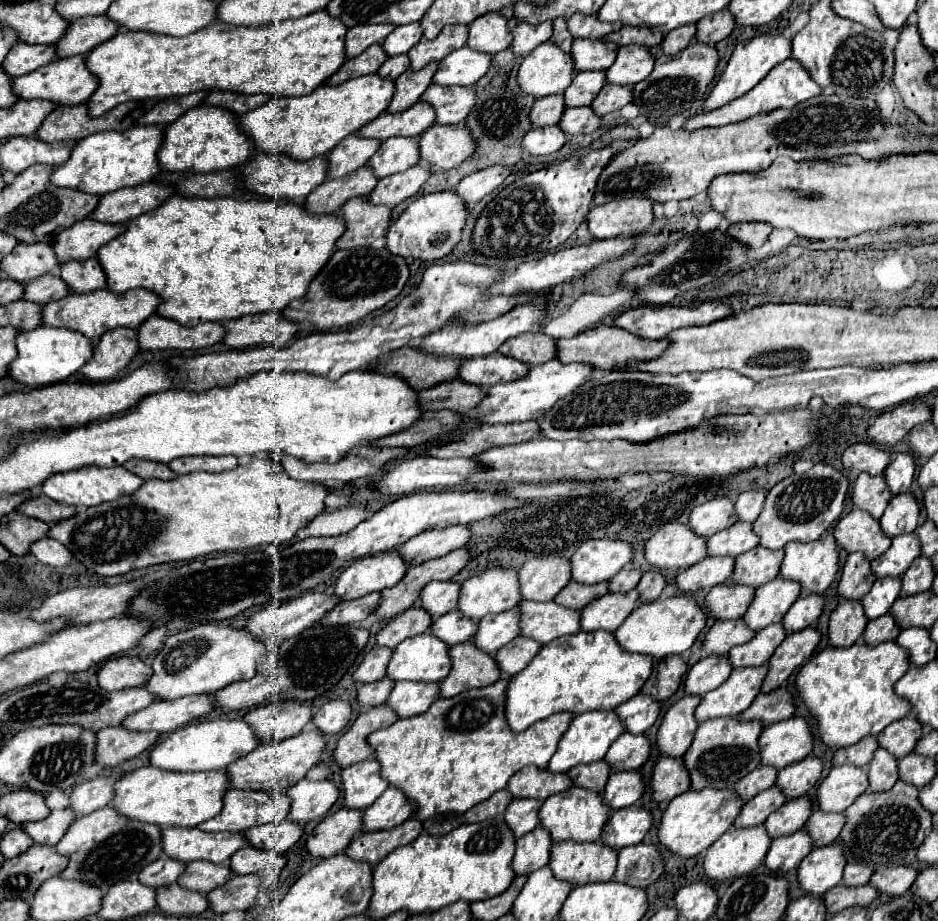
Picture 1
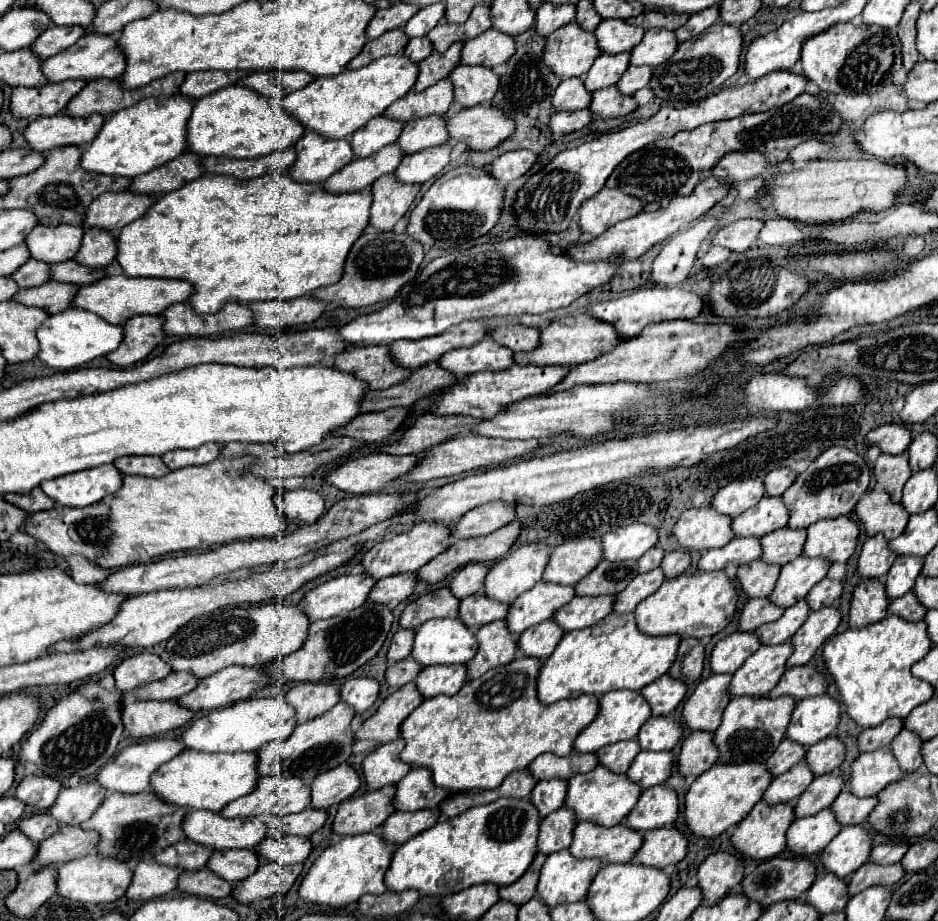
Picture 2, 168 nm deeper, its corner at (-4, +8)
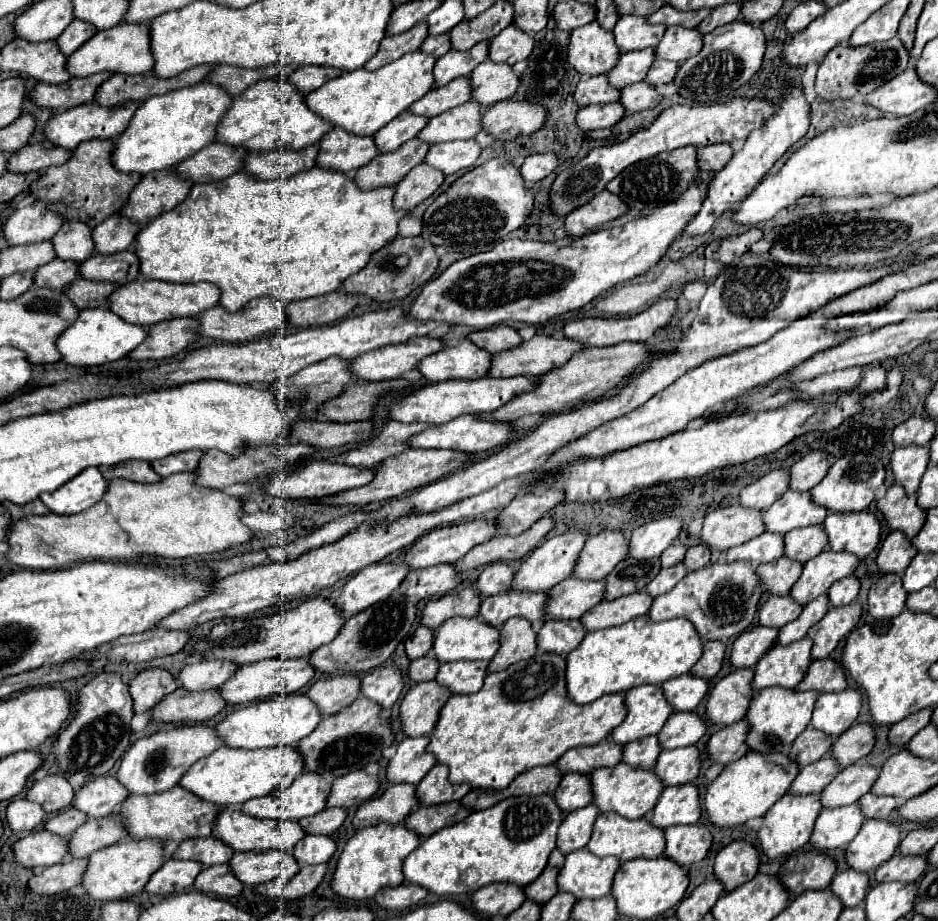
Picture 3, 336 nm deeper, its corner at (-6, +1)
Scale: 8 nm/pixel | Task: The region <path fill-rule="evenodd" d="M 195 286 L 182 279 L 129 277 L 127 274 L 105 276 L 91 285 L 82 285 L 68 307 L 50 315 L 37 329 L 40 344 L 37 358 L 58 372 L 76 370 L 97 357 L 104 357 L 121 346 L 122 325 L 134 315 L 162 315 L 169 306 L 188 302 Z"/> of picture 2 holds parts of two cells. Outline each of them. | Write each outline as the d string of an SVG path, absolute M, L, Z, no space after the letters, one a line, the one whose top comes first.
M127 274L105 276L91 285L82 285L72 306L95 313L114 325L123 325L134 315L162 315L169 306L188 302L195 293L195 286L182 279L129 277Z
M72 306L61 313L50 315L38 327L36 336L40 344L37 358L58 372L64 372L82 368L97 357L116 351L123 342L124 331L121 325L108 323L95 313Z

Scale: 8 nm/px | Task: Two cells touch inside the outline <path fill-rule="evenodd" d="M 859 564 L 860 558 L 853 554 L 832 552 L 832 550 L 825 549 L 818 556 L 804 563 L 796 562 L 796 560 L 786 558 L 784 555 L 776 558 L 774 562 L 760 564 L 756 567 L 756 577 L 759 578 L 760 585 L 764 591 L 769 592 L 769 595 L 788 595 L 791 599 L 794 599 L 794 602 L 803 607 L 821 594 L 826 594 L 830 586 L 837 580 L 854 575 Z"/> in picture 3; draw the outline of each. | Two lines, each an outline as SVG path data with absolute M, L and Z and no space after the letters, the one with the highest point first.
M825 549L803 563L799 580L793 584L788 596L803 607L826 594L837 580L854 575L859 564L860 558L853 554Z
M785 555L774 562L760 564L756 567L756 577L764 591L771 596L787 596L791 587L801 575L803 563L796 562Z

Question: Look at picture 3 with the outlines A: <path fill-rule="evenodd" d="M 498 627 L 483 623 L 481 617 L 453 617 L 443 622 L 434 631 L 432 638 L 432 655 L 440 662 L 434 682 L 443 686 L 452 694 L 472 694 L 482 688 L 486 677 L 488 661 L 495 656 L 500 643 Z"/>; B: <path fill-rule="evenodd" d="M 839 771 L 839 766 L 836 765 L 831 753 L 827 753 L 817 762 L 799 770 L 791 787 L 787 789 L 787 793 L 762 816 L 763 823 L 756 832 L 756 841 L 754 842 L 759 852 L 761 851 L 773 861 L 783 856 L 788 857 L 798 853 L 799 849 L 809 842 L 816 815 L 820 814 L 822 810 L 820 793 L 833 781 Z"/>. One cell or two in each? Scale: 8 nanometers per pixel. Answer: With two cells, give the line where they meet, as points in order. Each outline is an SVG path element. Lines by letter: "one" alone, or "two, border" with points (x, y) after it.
A: two, border (487, 661), (483, 659), (456, 660), (440, 664)
B: two, border (785, 793), (802, 794), (819, 794)

